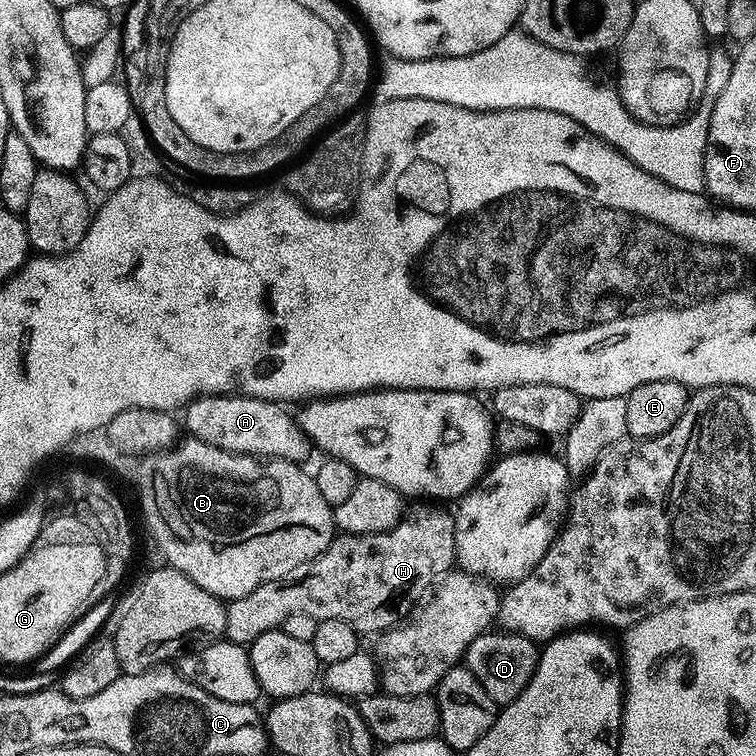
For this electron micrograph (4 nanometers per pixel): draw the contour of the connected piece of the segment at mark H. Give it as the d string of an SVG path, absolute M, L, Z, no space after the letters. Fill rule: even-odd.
M432 502L413 504L416 504L410 508L413 516L405 515L390 531L361 536L337 535L331 546L322 554L318 554L318 558L310 558L310 562L302 562L298 570L290 570L290 574L286 574L280 580L266 582L250 590L250 594L231 601L226 616L227 639L236 644L250 646L262 634L283 629L290 614L310 614L310 618L316 621L342 618L353 624L361 634L387 632L401 619L400 612L407 613L428 591L431 584L457 563L455 515L444 509L447 507L437 506Z

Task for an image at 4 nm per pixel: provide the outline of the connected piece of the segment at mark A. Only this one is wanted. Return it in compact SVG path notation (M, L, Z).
M201 394L183 409L182 424L189 428L191 435L207 444L214 444L228 452L246 452L263 458L277 458L293 462L304 462L314 445L308 435L300 429L297 417L287 412L283 403L274 400L263 400L253 396L239 394Z

